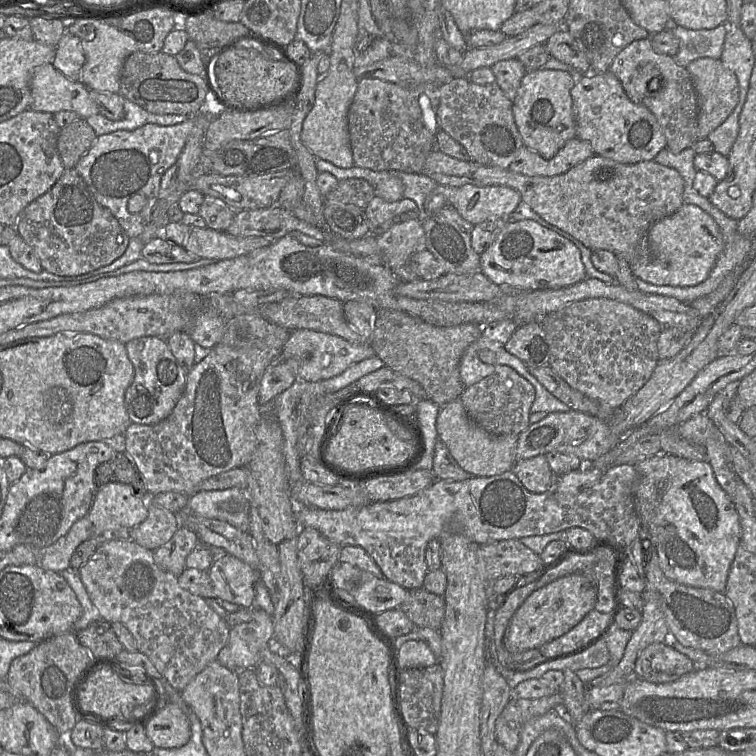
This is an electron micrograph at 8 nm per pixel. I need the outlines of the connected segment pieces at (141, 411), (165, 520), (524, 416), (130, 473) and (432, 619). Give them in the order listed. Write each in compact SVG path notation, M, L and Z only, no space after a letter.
M155 336L133 339L125 344L134 367L134 379L125 392L125 408L132 423L155 425L165 420L181 398L187 373L171 352L166 339Z
M148 505L147 518L131 529L131 540L155 551L166 544L180 527L176 513L162 506Z
M498 366L481 381L465 388L460 396L469 418L493 435L518 435L529 425L530 409L535 399L535 388L509 366Z
M120 444L118 445L117 454L96 468L95 482L97 487L112 482L130 485L143 501L147 504L150 502L152 494L147 491L135 464L130 456L121 450Z
M424 587L408 590L408 598L400 609L415 627L439 630L444 619L445 602L442 596L428 592Z

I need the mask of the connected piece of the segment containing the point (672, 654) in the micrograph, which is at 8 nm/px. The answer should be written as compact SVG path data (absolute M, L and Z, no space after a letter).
M661 642L647 646L639 654L635 677L652 683L674 682L696 669L694 662L671 645Z

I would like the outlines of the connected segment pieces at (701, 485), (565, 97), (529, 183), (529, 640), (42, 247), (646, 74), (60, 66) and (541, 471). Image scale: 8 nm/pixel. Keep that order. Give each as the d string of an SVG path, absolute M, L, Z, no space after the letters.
M658 454L643 459L634 466L637 471L633 485L634 510L641 528L653 539L659 567L664 575L678 584L724 593L739 545L741 527L733 501L718 484L710 463Z
M540 68L525 74L513 103L515 123L525 147L538 152L543 158L552 159L567 141L576 138L571 90L574 77L562 70Z
M432 150L420 174L449 187L511 187L548 223L571 234L590 250L608 250L624 256L628 263L632 251L651 226L674 214L684 204L684 179L677 170L654 160L622 164L594 155L558 176L526 176L508 168L461 161Z
M574 573L533 591L513 614L505 631L503 643L511 653L539 648L576 626L585 615L595 609L597 588L592 577Z
M75 168L66 169L46 193L26 206L14 228L33 248L43 270L61 276L87 274L111 264L124 254L130 241L118 220L97 202Z
M644 38L628 44L613 59L609 72L620 80L626 95L633 103L646 107L654 114L665 135L666 149L678 154L698 141L698 96L687 68L678 65L673 56L655 52L651 43L650 38Z
M66 31L56 46L53 66L70 80L81 81L84 63L85 55L79 39Z
M537 455L529 459L517 460L512 471L526 487L533 493L545 493L553 489L555 474L552 472L545 455Z

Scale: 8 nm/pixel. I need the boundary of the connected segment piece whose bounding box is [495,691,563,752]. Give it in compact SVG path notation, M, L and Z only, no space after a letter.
M560 691L538 699L512 697L495 723L495 740L506 750L514 752L518 746L523 725L531 718L550 710L562 710L563 698Z

